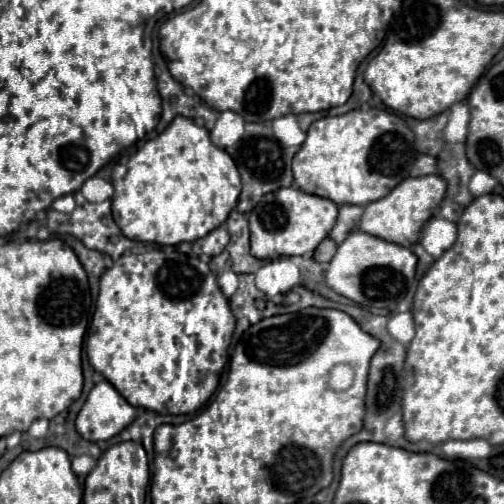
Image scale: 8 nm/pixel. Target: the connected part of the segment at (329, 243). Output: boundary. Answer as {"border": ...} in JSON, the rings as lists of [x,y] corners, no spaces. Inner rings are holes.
{"border":[[[324,239],[318,245],[316,253],[314,253],[314,261],[318,261],[318,263],[330,263],[332,257],[336,255],[336,249],[338,249],[338,245],[332,239]]]}

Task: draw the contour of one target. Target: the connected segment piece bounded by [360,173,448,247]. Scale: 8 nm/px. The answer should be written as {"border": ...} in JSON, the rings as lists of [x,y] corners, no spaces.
{"border":[[[438,173],[422,175],[422,177],[406,177],[386,197],[372,201],[364,207],[360,229],[368,235],[386,239],[390,243],[396,243],[402,247],[412,247],[420,237],[422,225],[434,215],[436,207],[444,199],[446,189],[448,189],[448,183]]]}

